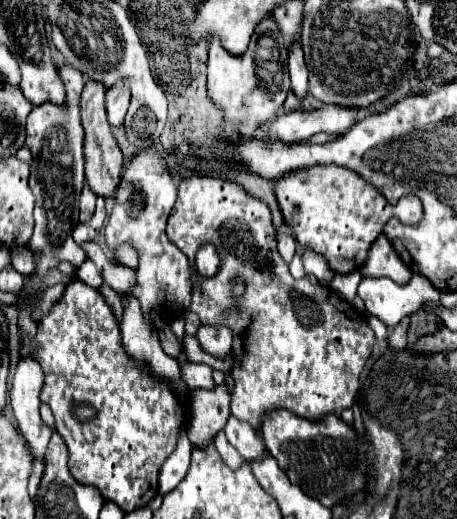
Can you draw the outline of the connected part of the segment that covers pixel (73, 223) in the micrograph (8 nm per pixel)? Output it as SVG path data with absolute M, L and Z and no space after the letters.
M69 65L59 67L61 81L65 85L67 103L55 105L55 103L41 103L31 109L27 117L27 139L25 145L31 151L33 163L31 163L31 177L29 187L35 195L35 231L33 237L27 243L27 249L33 253L35 259L35 275L27 277L27 285L23 289L25 303L19 311L19 333L35 335L37 323L31 319L31 313L35 307L41 305L41 291L43 291L43 279L49 269L57 269L59 263L69 261L73 265L81 265L88 258L87 253L73 241L73 231L77 227L79 217L79 195L85 183L85 155L83 155L83 141L85 133L81 127L81 91L85 87L85 79L81 71Z

